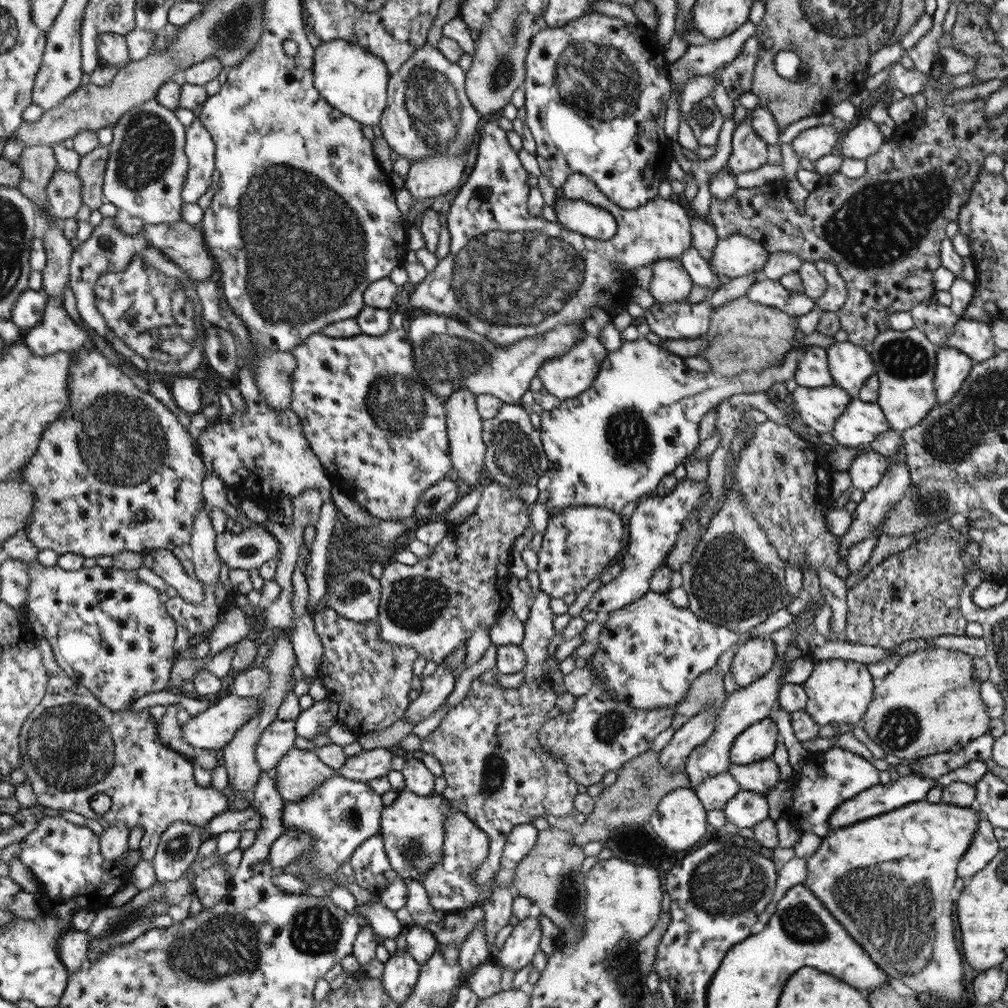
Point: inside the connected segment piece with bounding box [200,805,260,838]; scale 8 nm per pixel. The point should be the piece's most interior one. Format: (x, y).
(247, 819)

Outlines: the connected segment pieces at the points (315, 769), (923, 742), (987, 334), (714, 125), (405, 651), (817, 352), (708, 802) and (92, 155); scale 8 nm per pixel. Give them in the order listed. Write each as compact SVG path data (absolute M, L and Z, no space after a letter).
M295 746L272 772L276 788L285 801L298 801L312 795L316 787L323 786L324 781L335 774L337 772L331 765L324 764L315 751Z
M918 649L903 657L896 666L892 666L889 673L881 680L876 681L876 695L868 705L867 711L861 718L863 729L878 744L886 754L892 754L905 762L932 756L942 751L959 750L969 742L990 730L990 718L980 696L982 680L976 678L973 671L973 657L958 650Z
M960 319L944 341L944 347L964 352L974 363L992 358L999 350L992 336L991 325L972 319Z
M708 96L693 106L688 124L700 147L715 148L724 121L724 115Z
M325 606L319 607L313 616L314 629L324 647L324 658L316 676L324 682L328 698L338 704L337 720L346 725L357 736L380 731L400 720L411 703L408 692L412 689L413 664L418 657L414 648L383 642L380 638L380 624L377 621L356 622L348 620L342 613Z
M808 346L794 372L791 385L803 388L820 388L833 384L833 376L828 370L827 350L818 346Z
M726 771L704 780L694 791L704 808L709 811L723 810L728 800L740 792L741 788L734 777Z
M98 146L82 156L77 170L81 180L82 202L91 211L99 210L106 203L103 194L105 168L109 157L109 146Z

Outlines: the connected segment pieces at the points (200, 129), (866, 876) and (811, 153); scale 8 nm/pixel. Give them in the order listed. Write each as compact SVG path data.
M194 119L187 130L187 156L191 160L182 197L188 204L196 204L206 191L215 185L215 142L200 119Z
M927 800L924 801L916 801L914 803L905 804L903 807L897 808L896 810L885 812L884 814L863 820L858 821L854 824L849 824L848 826L844 827L838 827L835 829L832 829L829 835L826 835L822 838L822 843L820 844L820 847L810 856L810 858L807 860L807 876L805 877L805 880L803 881L803 886L805 888L808 888L810 892L812 892L816 898L818 898L822 905L830 911L830 914L836 918L836 921L866 950L866 954L870 954L870 958L872 958L872 961L882 969L888 976L892 978L897 978L898 980L902 980L906 986L909 986L912 988L912 990L915 991L915 994L926 992L926 990L931 990L932 995L935 995L935 997L942 997L944 1001L948 1001L949 1007L952 1007L950 1003L960 1003L961 997L962 997L962 956L958 954L958 946L956 946L956 940L954 940L954 920L952 920L952 912L954 912L954 898L952 898L952 888L954 888L954 880L958 878L956 876L956 868L958 868L958 864L960 863L960 860L962 859L962 856L964 856L964 853L968 850L968 847L970 847L970 843L972 843L972 837L974 837L974 833L976 833L976 827L978 827L978 821L980 820L980 811L977 807L971 806L971 807L959 807L956 805L949 805L946 803L930 803Z
M834 124L817 125L802 130L789 144L799 160L816 162L818 158L832 152L838 139Z

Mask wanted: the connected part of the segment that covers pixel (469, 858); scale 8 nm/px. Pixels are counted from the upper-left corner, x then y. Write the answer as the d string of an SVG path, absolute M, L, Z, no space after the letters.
M452 809L446 819L444 819L444 854L443 859L424 876L423 882L425 892L427 893L431 906L437 912L464 912L474 905L482 903L493 892L493 888L498 886L508 886L511 891L516 893L514 889L514 869L500 868L496 872L495 880L489 884L489 887L476 887L473 884L473 876L477 866L480 865L489 853L488 835L470 820L464 811Z

